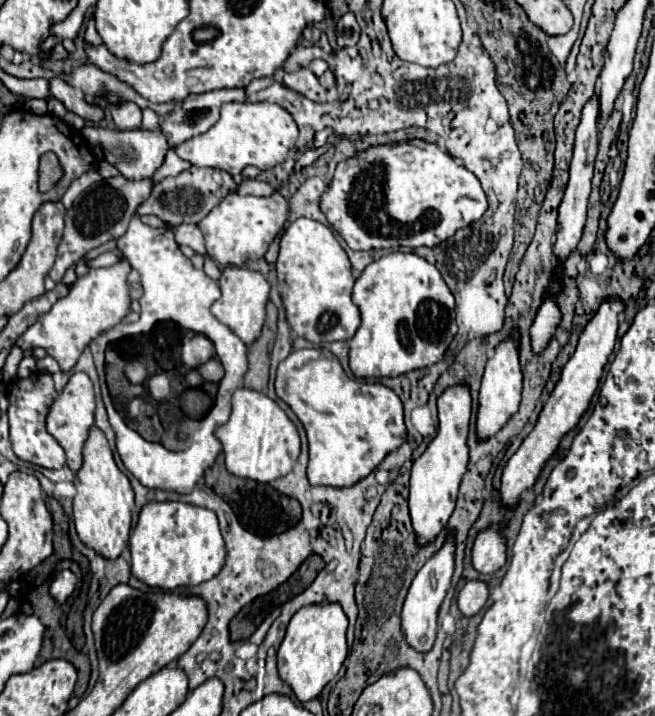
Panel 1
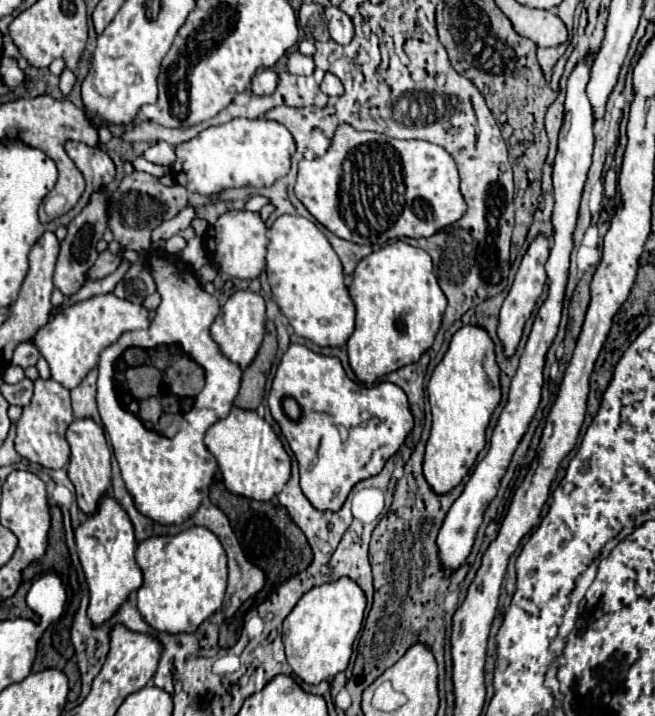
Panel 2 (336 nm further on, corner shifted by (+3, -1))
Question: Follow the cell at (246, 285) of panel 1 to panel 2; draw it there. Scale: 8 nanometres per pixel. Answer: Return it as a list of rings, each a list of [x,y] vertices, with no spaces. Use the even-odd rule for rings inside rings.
[[[249,289],[235,291],[221,307],[221,313],[211,325],[211,337],[219,343],[221,351],[241,369],[245,369],[257,355],[263,335],[265,335],[265,301],[259,293],[253,293]]]

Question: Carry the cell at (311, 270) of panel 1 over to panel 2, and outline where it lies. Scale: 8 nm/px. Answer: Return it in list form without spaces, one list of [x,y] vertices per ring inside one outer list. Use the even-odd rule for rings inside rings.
[[[281,215],[271,227],[267,279],[273,299],[299,337],[319,347],[341,347],[355,327],[355,305],[343,283],[343,267],[319,227],[301,215]]]

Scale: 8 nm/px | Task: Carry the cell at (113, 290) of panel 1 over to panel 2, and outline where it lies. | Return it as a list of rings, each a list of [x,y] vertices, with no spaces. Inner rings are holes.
[[[105,293],[81,301],[75,307],[67,307],[55,317],[51,317],[49,323],[35,333],[33,343],[39,349],[39,353],[47,359],[51,379],[55,379],[67,389],[73,389],[97,365],[99,353],[111,343],[115,343],[121,333],[145,327],[149,327],[149,321],[147,311],[141,305],[119,299],[113,293]]]

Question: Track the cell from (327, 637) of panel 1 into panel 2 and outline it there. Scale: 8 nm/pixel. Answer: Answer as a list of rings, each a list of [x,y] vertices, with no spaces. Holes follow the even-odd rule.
[[[345,577],[307,591],[283,621],[283,645],[293,673],[309,685],[319,685],[321,681],[345,671],[353,651],[353,641],[363,623],[365,605],[363,591],[357,583]]]

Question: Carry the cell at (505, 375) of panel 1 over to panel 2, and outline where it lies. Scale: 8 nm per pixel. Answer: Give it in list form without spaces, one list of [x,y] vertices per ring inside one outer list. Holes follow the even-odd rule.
[[[539,235],[529,245],[529,249],[527,249],[527,253],[525,253],[525,257],[521,261],[521,267],[519,267],[519,271],[515,275],[515,281],[511,285],[511,291],[503,301],[501,315],[499,315],[499,327],[497,327],[497,337],[499,337],[501,345],[503,345],[503,355],[505,357],[515,355],[515,349],[517,349],[517,345],[521,341],[521,335],[523,335],[523,327],[525,327],[527,319],[531,317],[539,295],[543,293],[543,287],[545,287],[545,281],[547,281],[547,273],[545,273],[547,257],[549,257],[549,241],[547,241],[547,237]]]

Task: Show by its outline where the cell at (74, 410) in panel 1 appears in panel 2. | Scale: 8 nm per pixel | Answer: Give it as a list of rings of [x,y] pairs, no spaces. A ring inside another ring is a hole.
[[[89,417],[83,419],[75,419],[69,427],[67,427],[67,443],[71,447],[71,461],[67,467],[69,479],[75,485],[77,491],[77,503],[79,509],[87,515],[91,515],[97,507],[97,501],[101,499],[101,495],[107,493],[107,487],[111,483],[111,451],[107,447],[107,439],[103,429]]]

